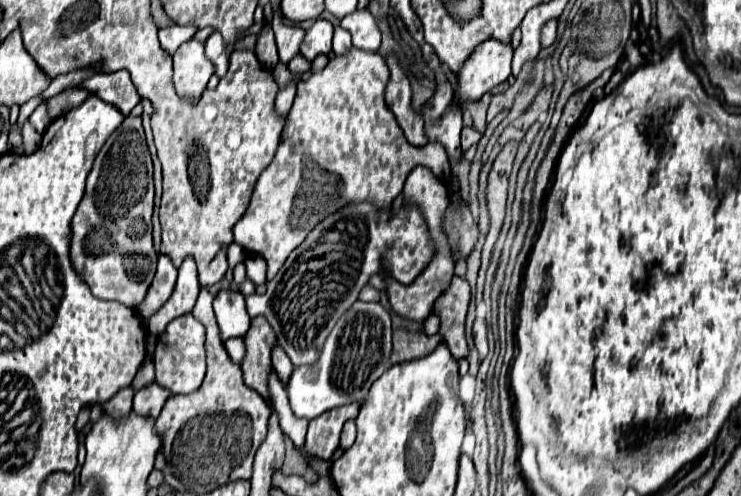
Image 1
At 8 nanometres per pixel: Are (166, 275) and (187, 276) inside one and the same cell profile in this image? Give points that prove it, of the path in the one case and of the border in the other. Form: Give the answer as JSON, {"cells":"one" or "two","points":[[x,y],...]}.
{"cells":"two","points":[[147,326],[149,319],[171,297],[177,282],[178,270]]}

